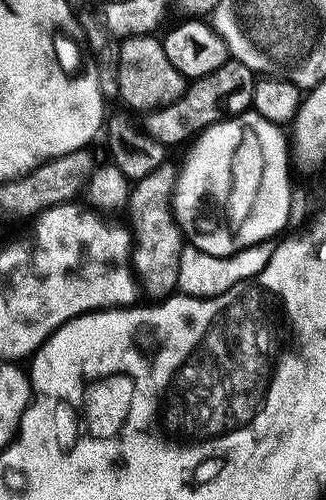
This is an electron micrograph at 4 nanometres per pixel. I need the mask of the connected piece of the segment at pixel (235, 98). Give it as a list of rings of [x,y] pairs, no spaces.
[[[228,60],[221,64],[221,68],[209,72],[209,76],[188,81],[187,89],[177,100],[173,100],[173,104],[150,111],[146,115],[146,133],[164,148],[179,146],[187,141],[190,143],[213,124],[224,122],[227,118],[236,118],[238,114],[248,113],[251,110],[256,81],[255,71],[245,68],[245,64]]]

